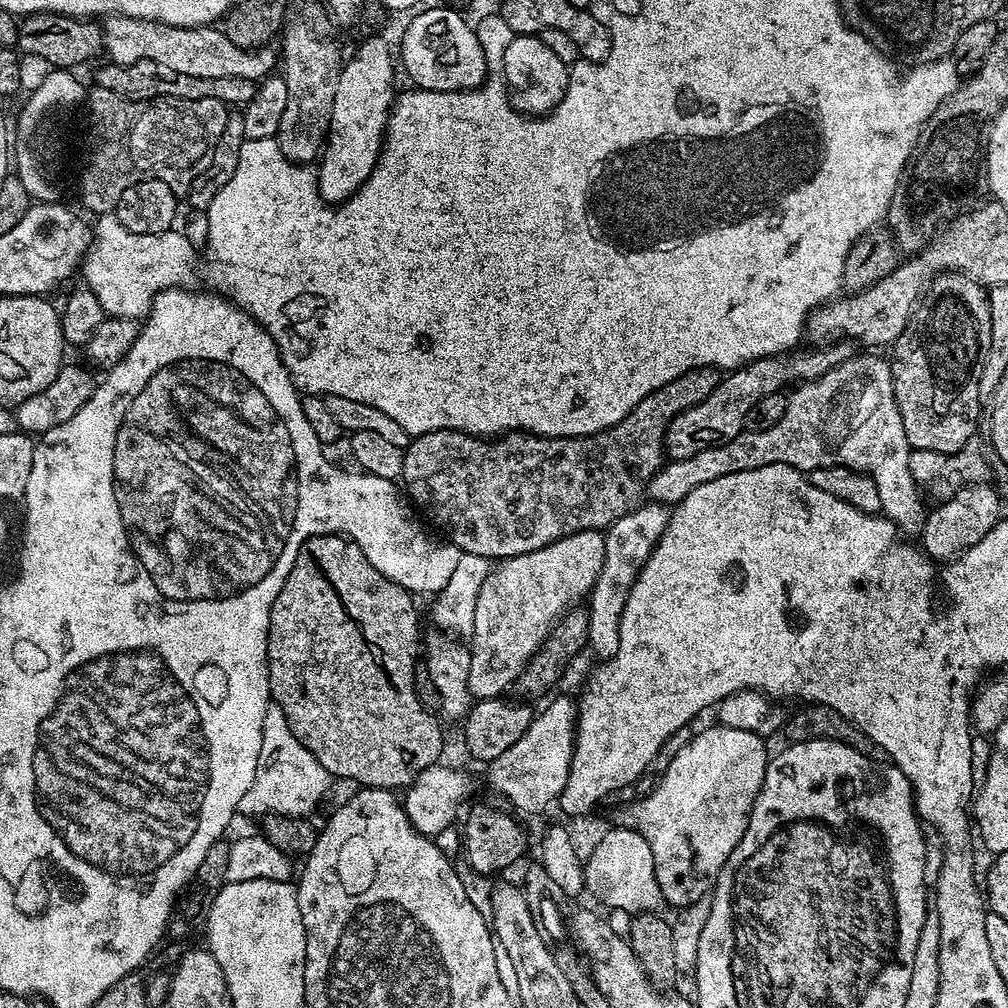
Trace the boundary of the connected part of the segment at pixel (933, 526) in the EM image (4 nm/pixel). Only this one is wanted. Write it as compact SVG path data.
M987 483L969 484L959 487L953 495L943 502L936 504L937 508L927 515L922 537L922 548L933 561L951 562L958 556L963 556L965 550L977 544L995 524L1002 519L1002 499L995 487Z

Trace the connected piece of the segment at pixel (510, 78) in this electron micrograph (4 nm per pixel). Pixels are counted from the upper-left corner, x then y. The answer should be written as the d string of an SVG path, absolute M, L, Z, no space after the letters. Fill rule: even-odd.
M516 34L512 41L505 43L502 48L502 63L504 75L502 77L510 103L525 114L547 114L555 108L568 85L569 65L562 62L546 47L546 42L540 40L539 35L526 36Z

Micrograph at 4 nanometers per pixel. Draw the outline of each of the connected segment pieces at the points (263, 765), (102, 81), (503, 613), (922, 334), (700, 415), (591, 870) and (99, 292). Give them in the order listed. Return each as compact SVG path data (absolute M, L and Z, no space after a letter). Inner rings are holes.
M269 703L262 722L262 750L258 754L258 762L260 767L256 769L256 777L240 803L241 813L253 812L257 818L267 816L269 812L307 817L328 792L330 777L327 770L314 754L310 754L310 750L306 750L306 746L302 746L302 742L298 742L298 738L294 738L286 722L286 714L282 714L274 703Z
M139 60L129 64L113 64L104 62L104 65L96 72L95 87L110 90L123 100L158 100L167 98L169 100L201 100L202 98L214 98L226 106L243 106L254 98L257 81L246 78L194 78L194 74L181 74L170 66L162 66L162 62L150 62Z
M586 530L578 534L570 534L566 538L562 538L558 542L550 542L546 546L542 546L538 550L534 550L530 554L518 554L517 556L509 556L507 560L501 560L489 571L487 578L482 582L482 590L478 590L478 602L474 606L474 622L472 623L472 631L470 633L470 682L468 689L472 691L476 700L494 700L505 695L507 688L511 689L516 681L524 672L525 666L530 662L530 658L544 645L544 641L548 639L552 628L557 620L569 611L577 602L591 593L592 587L596 585L598 574L602 574L602 558L606 554L606 546L604 545L604 532L594 530Z
M941 272L940 275L932 279L928 286L928 291L924 293L915 313L914 319L908 323L908 329L903 332L896 343L891 345L890 363L892 366L892 381L896 391L896 401L898 410L902 414L902 426L906 430L906 438L913 449L940 451L949 455L952 452L960 451L964 447L973 443L972 435L976 432L976 423L980 420L980 366L982 363L982 353L990 350L990 302L985 285L979 284L977 280L971 280L963 272Z
M848 342L821 344L811 350L813 352L789 350L778 356L764 356L745 367L729 371L712 391L710 398L698 402L698 406L690 406L690 410L678 414L678 418L670 422L664 439L667 459L690 458L702 450L710 450L710 446L722 446L738 438L738 434L745 431L746 414L750 414L750 409L754 407L754 402L758 402L758 398L787 389L791 380L816 380L831 368L846 362L854 352L853 345Z
M611 827L584 862L583 870L585 891L602 900L609 909L622 909L631 915L639 915L641 912L656 912L663 907L664 896L654 874L650 844L637 831Z
M97 219L94 224L94 243L100 248L100 256L87 256L88 280L86 286L102 302L108 316L122 316L125 320L140 320L147 317L152 310L152 301L159 292L167 288L175 288L185 283L188 268L180 264L180 236L176 230L160 233L159 236L150 237L146 234L133 232L116 232L119 224L104 224Z

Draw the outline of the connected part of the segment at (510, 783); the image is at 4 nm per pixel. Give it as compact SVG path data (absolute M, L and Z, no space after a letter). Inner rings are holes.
M566 696L554 699L533 717L526 733L498 758L489 761L488 782L522 812L540 812L559 797L569 777L575 744L577 703Z

